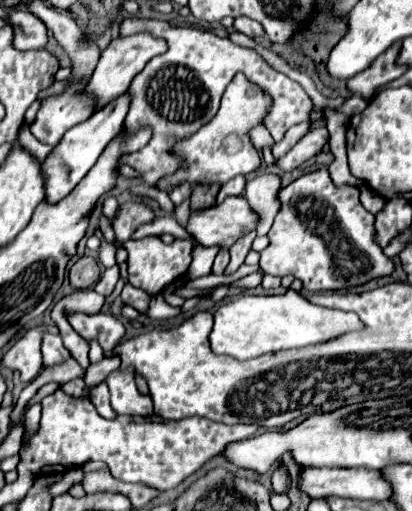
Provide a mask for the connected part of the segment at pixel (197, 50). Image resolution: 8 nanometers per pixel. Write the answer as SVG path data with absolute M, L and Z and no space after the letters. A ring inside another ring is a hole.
M124 19L122 27L120 27L120 35L132 35L136 31L152 31L152 35L160 35L162 39L166 39L168 43L168 51L156 59L152 59L152 63L148 63L148 67L144 67L144 71L140 75L136 75L136 79L130 85L132 91L132 107L126 115L124 127L140 127L140 123L152 123L152 139L148 143L148 147L144 147L140 153L136 155L128 155L124 157L124 163L134 167L136 171L140 171L142 181L148 185L156 185L160 179L176 173L182 167L182 161L178 155L174 155L172 147L180 141L190 137L194 131L198 131L202 125L206 125L218 111L220 107L220 97L226 89L226 85L234 79L234 75L240 71L248 77L248 81L252 81L254 85L258 85L266 95L272 97L272 105L266 113L266 117L262 119L262 125L270 131L270 135L274 137L274 141L280 141L284 137L284 133L302 121L308 121L308 113L312 111L312 101L306 95L306 91L292 79L288 79L284 73L274 71L272 67L266 65L266 61L252 49L240 47L236 43L232 43L230 39L218 37L214 33L208 31L200 31L194 27L170 27L168 23L162 21L146 21L146 19Z

